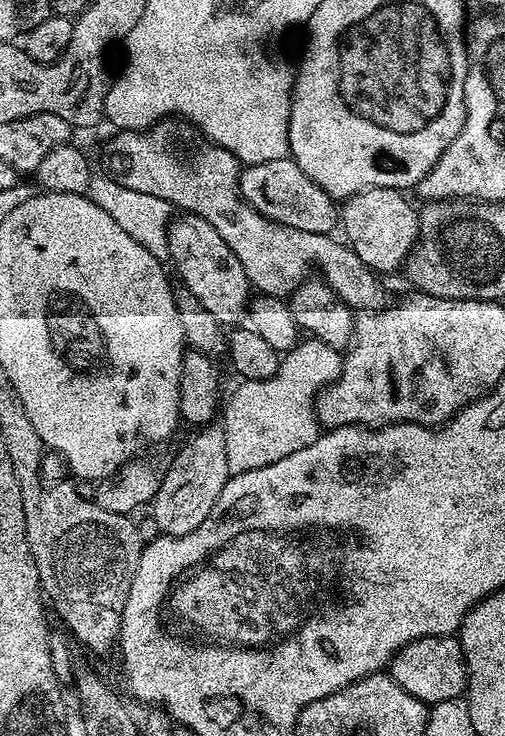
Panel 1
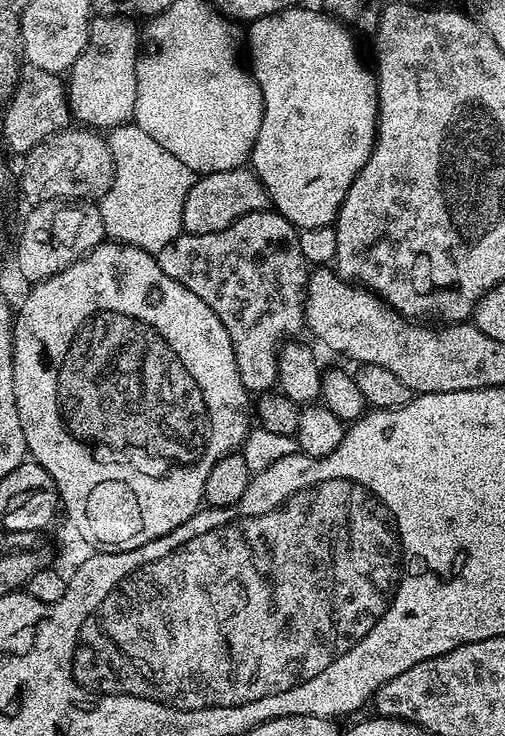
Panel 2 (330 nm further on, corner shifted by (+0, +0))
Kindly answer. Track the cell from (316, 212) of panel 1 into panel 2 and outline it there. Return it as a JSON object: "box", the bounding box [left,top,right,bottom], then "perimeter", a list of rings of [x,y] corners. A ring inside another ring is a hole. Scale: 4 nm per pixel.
{"box":[181,167,269,235],"perimeter":[[[251,167],[235,168],[225,172],[210,172],[193,182],[182,207],[181,226],[187,235],[214,234],[226,230],[238,218],[251,212],[263,212],[269,207],[268,192]]]}

